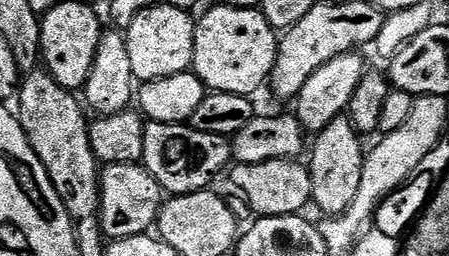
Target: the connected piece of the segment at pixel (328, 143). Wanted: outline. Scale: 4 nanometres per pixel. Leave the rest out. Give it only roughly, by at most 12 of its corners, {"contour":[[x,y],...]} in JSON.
{"contour":[[347,116],[315,134],[312,201],[342,215],[358,195],[366,149]]}

